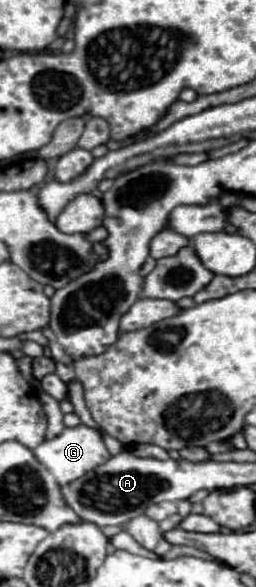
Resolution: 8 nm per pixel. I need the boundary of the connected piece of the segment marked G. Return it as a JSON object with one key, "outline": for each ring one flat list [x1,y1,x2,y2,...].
{"outline":[[75,426,75,428,65,428,59,436,41,442,35,450,33,450,35,458,55,476,55,480,65,486,81,476,85,476,85,472,91,472,93,468,105,464,111,456,101,440,101,434,89,426]]}

